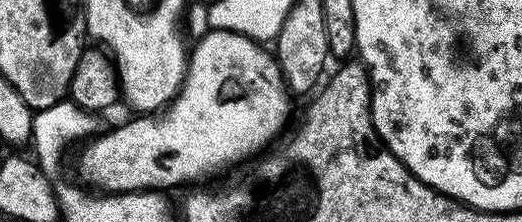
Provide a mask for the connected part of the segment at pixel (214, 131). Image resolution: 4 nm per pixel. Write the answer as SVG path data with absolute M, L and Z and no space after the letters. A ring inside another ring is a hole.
M217 29L207 32L195 47L193 44L186 64L186 78L165 110L134 117L138 119L123 127L112 128L107 135L95 134L81 144L83 147L78 155L78 175L87 188L97 189L102 193L121 193L158 191L165 183L170 187L177 183L193 184L195 181L205 180L202 178L213 171L224 170L226 159L249 160L255 154L254 147L261 148L269 144L283 130L282 119L290 115L291 96L284 86L277 58L271 52L269 55L262 48L265 46L261 42L250 39L247 35Z

